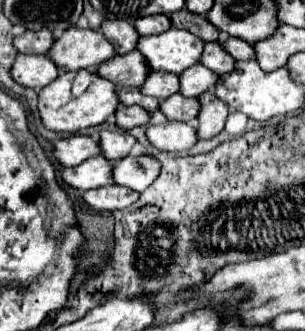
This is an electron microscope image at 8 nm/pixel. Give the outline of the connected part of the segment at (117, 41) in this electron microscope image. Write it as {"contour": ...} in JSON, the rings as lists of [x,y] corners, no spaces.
{"contour":[[[105,20],[101,24],[101,34],[105,34],[105,38],[109,38],[109,42],[113,42],[117,54],[131,52],[139,40],[137,30],[127,20]]]}

